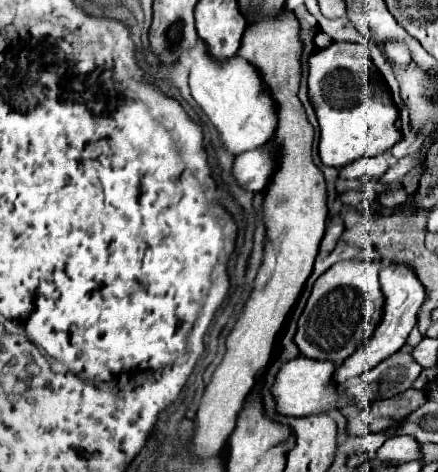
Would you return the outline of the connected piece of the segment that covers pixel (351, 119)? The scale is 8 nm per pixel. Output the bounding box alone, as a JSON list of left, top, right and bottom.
[308,42,402,168]

